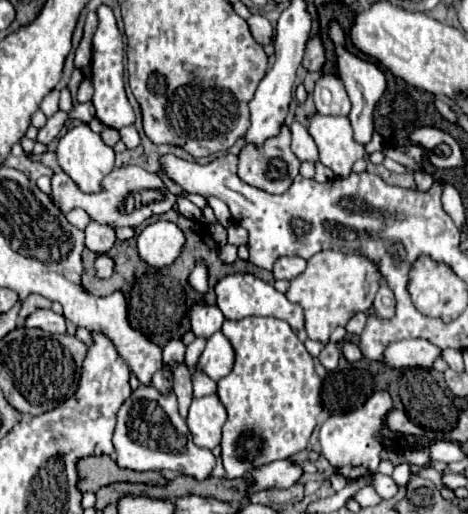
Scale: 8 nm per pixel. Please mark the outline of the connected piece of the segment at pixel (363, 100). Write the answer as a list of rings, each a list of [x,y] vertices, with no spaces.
[[[331,22],[329,26],[329,36],[331,40],[335,42],[335,50],[337,50],[337,66],[339,66],[339,78],[343,80],[343,86],[349,94],[349,100],[353,104],[351,108],[351,114],[349,114],[349,120],[351,120],[351,126],[355,130],[355,138],[357,142],[361,144],[367,144],[371,140],[371,134],[373,134],[373,112],[375,112],[375,106],[377,106],[377,100],[383,96],[385,92],[385,74],[371,62],[367,60],[361,60],[353,54],[349,54],[345,50],[345,34],[341,30],[341,26],[337,22]]]

